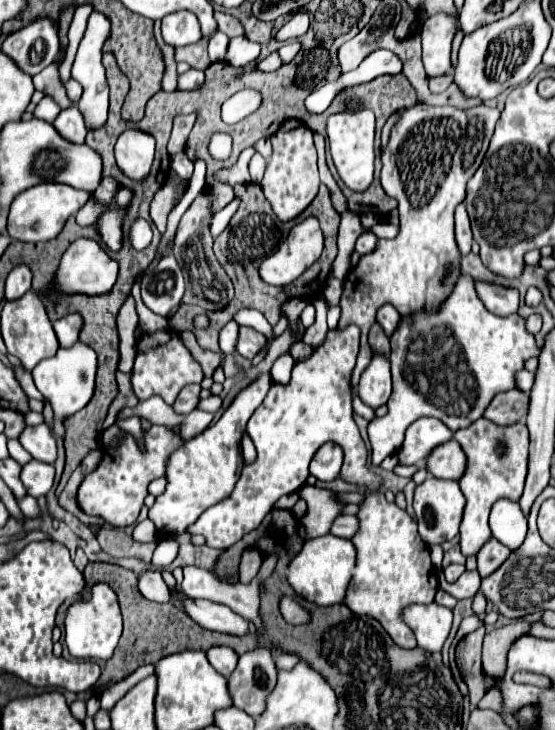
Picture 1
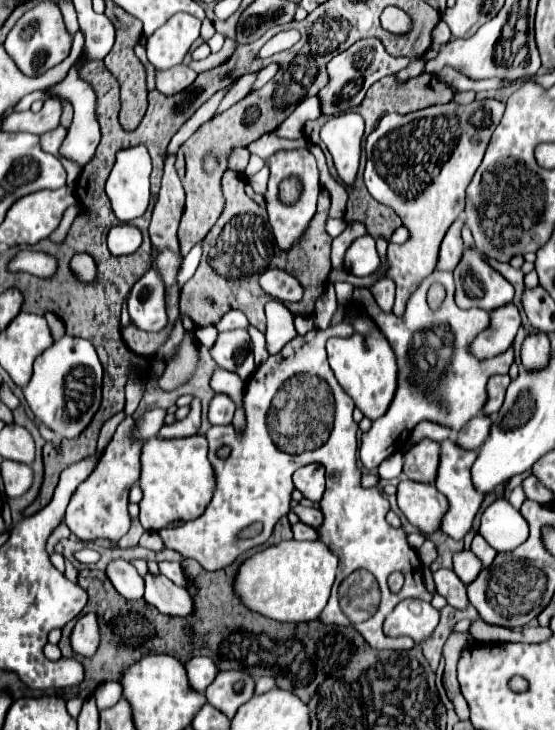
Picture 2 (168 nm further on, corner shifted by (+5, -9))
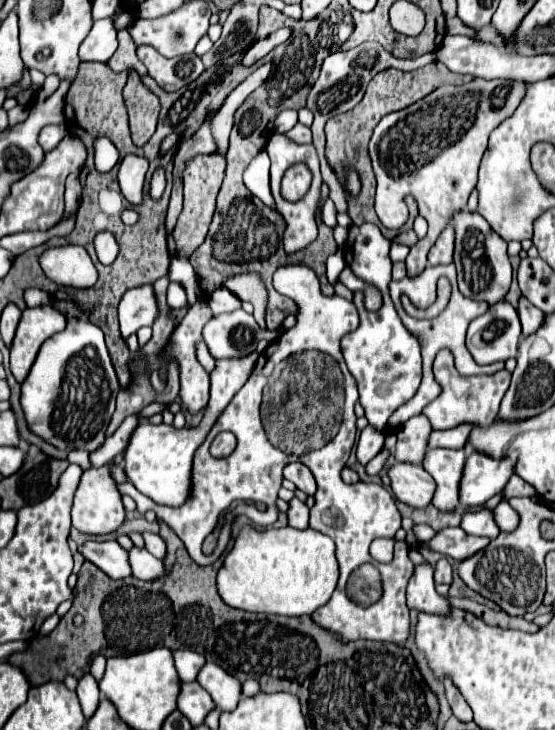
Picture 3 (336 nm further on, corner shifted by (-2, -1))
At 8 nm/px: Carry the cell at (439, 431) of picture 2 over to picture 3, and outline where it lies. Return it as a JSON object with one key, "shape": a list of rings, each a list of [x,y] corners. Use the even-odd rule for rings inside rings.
{"shape":[[[440,351],[434,361],[434,375],[438,383],[442,385],[442,393],[438,399],[434,399],[430,405],[424,407],[424,415],[428,417],[432,429],[452,429],[460,423],[478,423],[480,427],[486,427],[492,423],[498,415],[500,401],[510,385],[510,373],[506,369],[494,373],[494,375],[478,375],[478,377],[462,377],[454,369],[452,353]]]}

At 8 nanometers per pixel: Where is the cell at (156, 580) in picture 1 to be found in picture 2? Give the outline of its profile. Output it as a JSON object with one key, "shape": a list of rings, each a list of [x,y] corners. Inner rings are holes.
{"shape":[[[113,559],[105,575],[109,575],[109,581],[113,587],[127,599],[141,599],[143,597],[143,577],[137,573],[137,569],[123,559]]]}

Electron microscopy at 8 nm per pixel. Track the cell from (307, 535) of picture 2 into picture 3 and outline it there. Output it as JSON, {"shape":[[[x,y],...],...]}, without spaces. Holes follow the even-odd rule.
{"shape":[[[292,499],[290,501],[290,509],[288,509],[288,525],[294,529],[308,529],[308,519],[310,519],[310,511],[306,507],[306,503],[302,503],[300,499]]]}

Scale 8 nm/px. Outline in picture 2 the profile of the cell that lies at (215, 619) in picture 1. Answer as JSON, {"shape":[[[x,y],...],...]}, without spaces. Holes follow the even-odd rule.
{"shape":[[[147,573],[145,577],[145,595],[143,599],[151,605],[155,605],[161,613],[165,615],[189,615],[193,613],[193,601],[189,597],[189,593],[185,589],[181,589],[179,585],[173,585],[173,581],[169,581],[163,575],[153,575]]]}

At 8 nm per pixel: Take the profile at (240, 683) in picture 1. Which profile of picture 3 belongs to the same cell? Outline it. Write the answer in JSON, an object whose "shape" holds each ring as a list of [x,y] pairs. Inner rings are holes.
{"shape":[[[206,663],[196,679],[214,699],[216,707],[222,711],[234,711],[242,699],[242,683],[236,677],[230,677],[216,663]]]}

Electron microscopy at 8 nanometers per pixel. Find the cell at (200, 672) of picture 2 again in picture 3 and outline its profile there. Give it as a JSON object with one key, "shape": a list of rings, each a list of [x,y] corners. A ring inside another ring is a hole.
{"shape":[[[174,651],[174,661],[180,673],[180,681],[190,683],[190,681],[196,681],[200,669],[206,663],[206,657],[196,651]]]}

